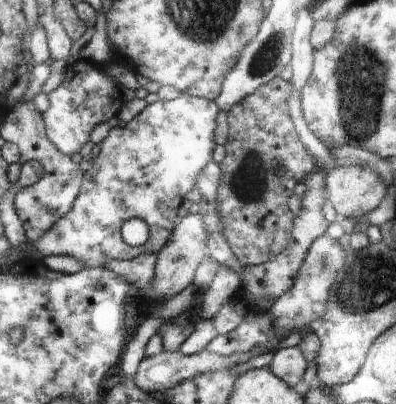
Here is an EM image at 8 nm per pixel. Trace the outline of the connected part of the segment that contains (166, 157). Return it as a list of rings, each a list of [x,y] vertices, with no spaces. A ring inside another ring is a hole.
[[[182,94],[180,97],[178,97],[178,99],[174,99],[173,101],[163,101],[162,99],[159,99],[159,101],[154,101],[152,105],[147,104],[146,107],[144,107],[144,109],[142,109],[142,111],[140,111],[140,113],[138,113],[134,119],[132,119],[132,121],[127,123],[127,125],[124,125],[124,127],[116,126],[112,128],[106,139],[104,139],[104,142],[100,145],[100,155],[98,155],[93,162],[94,165],[92,169],[88,169],[88,171],[83,174],[83,181],[72,208],[61,219],[58,219],[56,224],[52,225],[52,228],[49,231],[46,231],[37,241],[28,241],[25,244],[25,255],[27,258],[34,257],[37,259],[44,259],[45,257],[53,254],[68,255],[81,260],[86,268],[94,268],[103,266],[103,262],[108,258],[119,261],[129,261],[135,259],[141,254],[154,253],[157,255],[167,245],[173,230],[181,221],[181,218],[178,217],[177,212],[184,201],[183,196],[196,186],[196,178],[198,173],[204,169],[204,166],[207,163],[213,161],[212,154],[216,147],[216,143],[214,142],[214,129],[216,129],[217,116],[218,107],[216,107],[216,103],[214,103],[214,101],[206,101],[206,99],[198,98],[197,96]],[[131,218],[140,218],[144,220],[150,228],[150,237],[148,237],[148,241],[146,241],[146,243],[140,247],[131,247],[127,245],[121,237],[121,228],[123,224]]]

